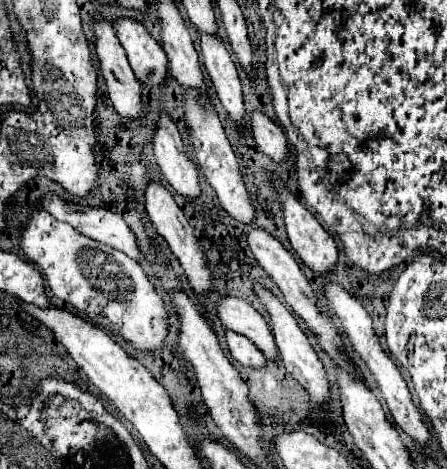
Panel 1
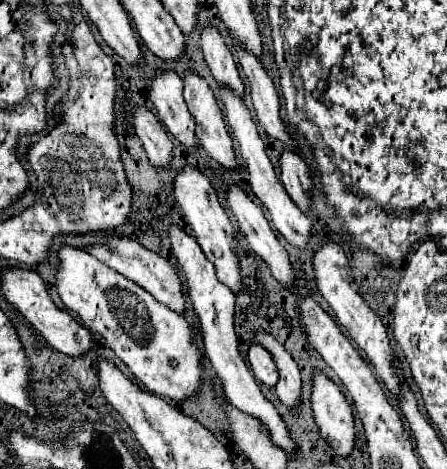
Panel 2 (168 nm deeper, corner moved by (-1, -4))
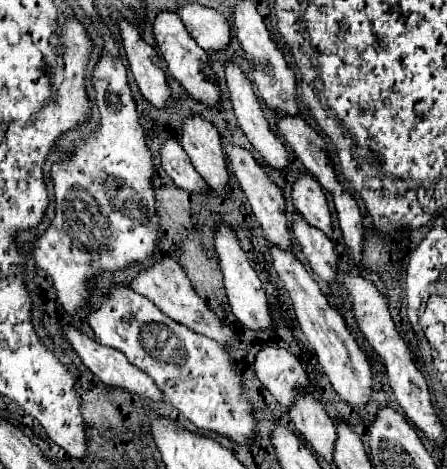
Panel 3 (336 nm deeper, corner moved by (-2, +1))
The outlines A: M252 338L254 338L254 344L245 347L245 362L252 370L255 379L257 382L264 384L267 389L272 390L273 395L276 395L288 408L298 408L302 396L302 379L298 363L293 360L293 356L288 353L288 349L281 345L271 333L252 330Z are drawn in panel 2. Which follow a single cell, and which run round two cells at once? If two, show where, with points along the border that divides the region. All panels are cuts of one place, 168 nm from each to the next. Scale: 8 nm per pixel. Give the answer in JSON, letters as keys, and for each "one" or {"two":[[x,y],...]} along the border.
{"A":{"two":[[254,344],[260,344],[270,354],[276,366],[278,378],[272,389]]}}

